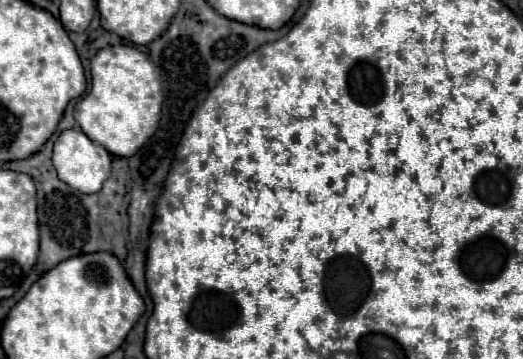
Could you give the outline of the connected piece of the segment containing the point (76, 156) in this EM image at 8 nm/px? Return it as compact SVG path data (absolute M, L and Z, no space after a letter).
M79 128L63 130L53 146L53 166L59 178L83 194L95 194L101 190L103 182L109 178L111 160L113 156L103 146L91 142Z

